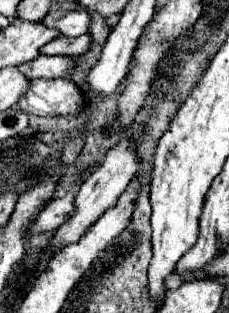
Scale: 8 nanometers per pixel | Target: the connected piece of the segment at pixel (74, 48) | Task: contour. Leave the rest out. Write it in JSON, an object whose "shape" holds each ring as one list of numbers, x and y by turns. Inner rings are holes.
{"shape":[[80,35,80,37,58,37,42,47,44,55,70,55,78,57,88,53,92,47,92,35]]}

